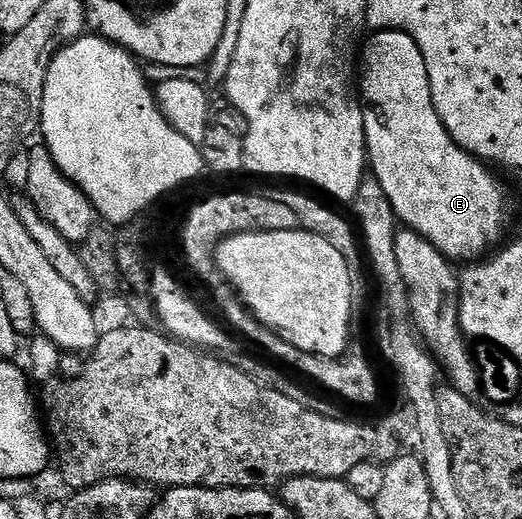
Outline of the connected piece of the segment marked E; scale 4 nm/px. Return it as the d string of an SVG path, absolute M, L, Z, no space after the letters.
M378 29L370 36L369 47L366 50L364 47L360 55L359 70L359 97L365 112L367 166L372 177L383 184L383 192L387 192L387 200L391 200L398 223L419 232L419 236L427 239L450 260L477 260L492 251L502 241L501 233L505 230L505 186L486 163L455 144L443 120L439 120L435 100L431 100L427 60L423 60L419 44L415 44L415 40L402 30Z

